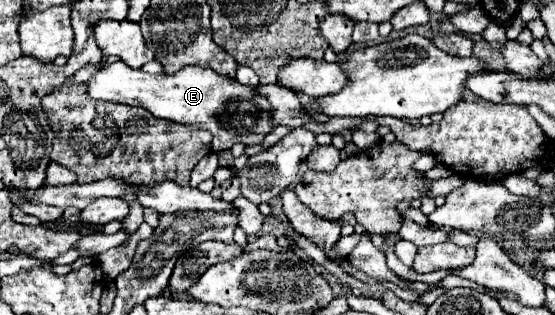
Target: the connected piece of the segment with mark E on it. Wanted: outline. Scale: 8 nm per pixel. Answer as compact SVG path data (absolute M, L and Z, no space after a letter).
M124 62L108 64L90 78L88 96L94 100L142 106L156 118L204 128L214 136L214 152L226 150L236 142L242 142L246 146L262 144L266 134L270 134L274 128L274 108L266 96L258 94L258 86L240 84L228 74L220 74L212 68L202 66L184 66L176 74L146 74L142 70L130 68Z

